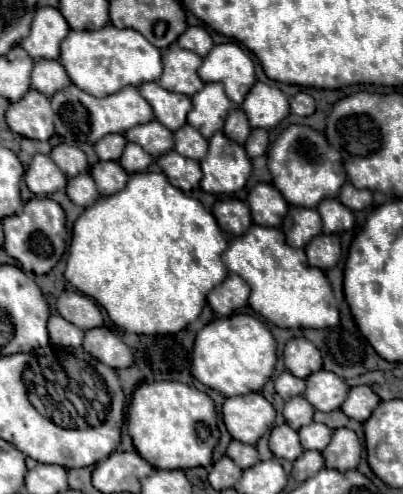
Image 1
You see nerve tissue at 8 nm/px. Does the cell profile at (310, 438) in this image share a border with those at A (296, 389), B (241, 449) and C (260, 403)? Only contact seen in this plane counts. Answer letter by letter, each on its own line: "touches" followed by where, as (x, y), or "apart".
A: apart
B: apart
C: apart

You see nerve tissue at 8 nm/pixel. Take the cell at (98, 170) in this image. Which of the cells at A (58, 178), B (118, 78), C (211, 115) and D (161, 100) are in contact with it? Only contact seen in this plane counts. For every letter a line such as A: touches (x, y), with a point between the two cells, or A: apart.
A: apart
B: apart
C: apart
D: apart

